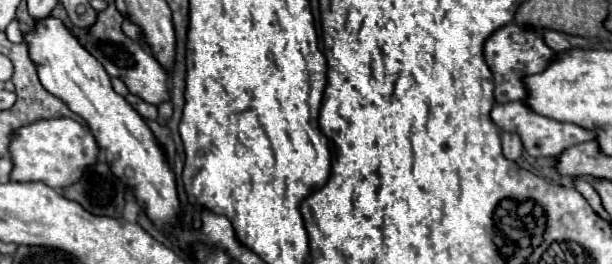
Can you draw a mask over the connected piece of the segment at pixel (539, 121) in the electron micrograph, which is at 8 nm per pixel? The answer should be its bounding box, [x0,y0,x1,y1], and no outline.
[490,102,594,156]

